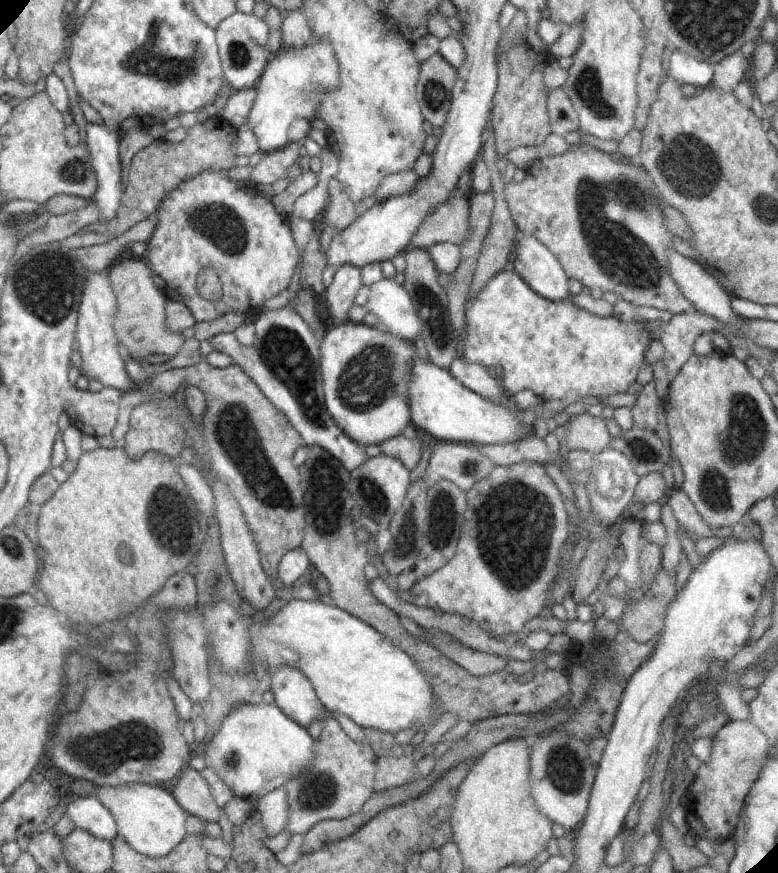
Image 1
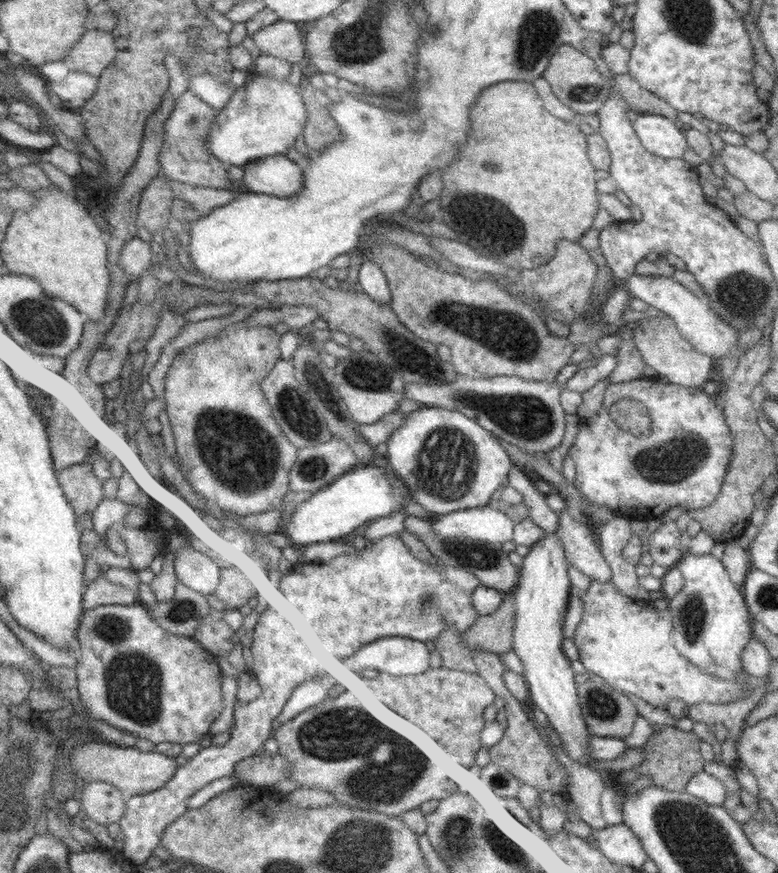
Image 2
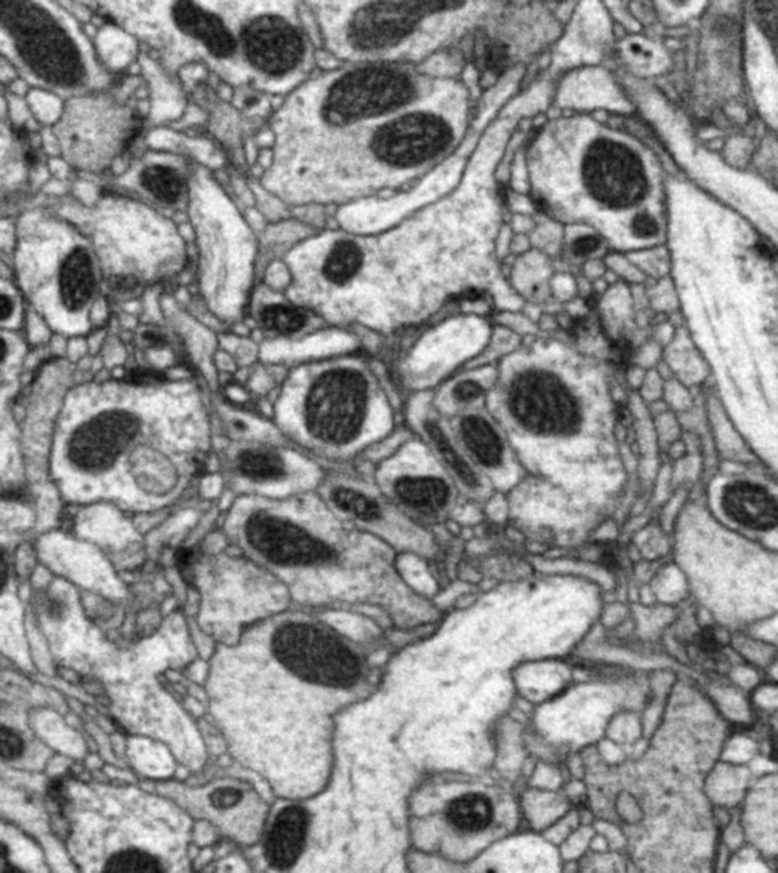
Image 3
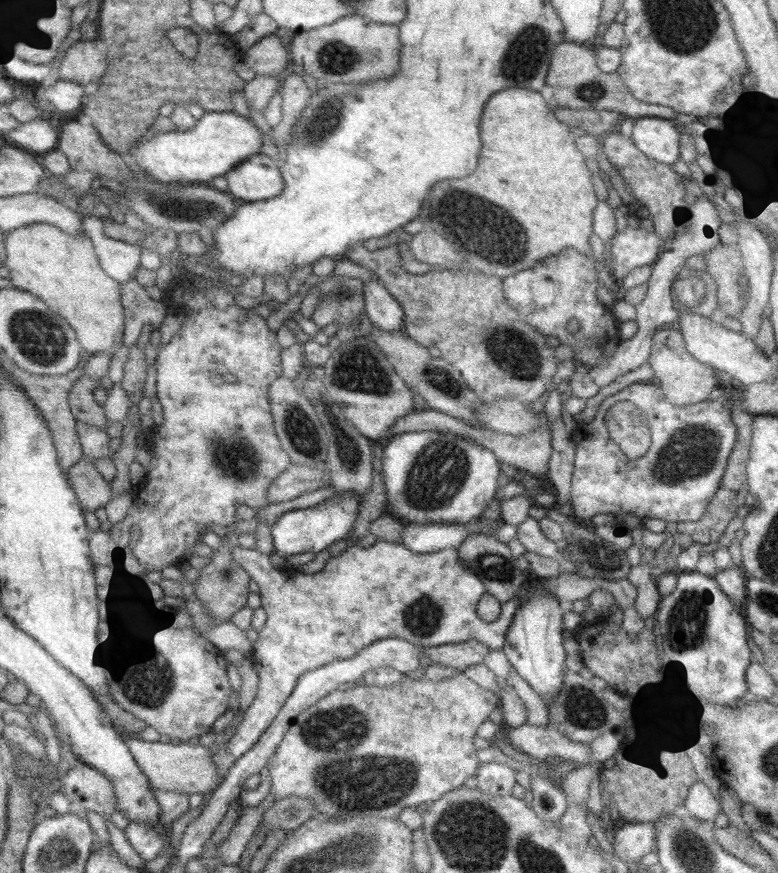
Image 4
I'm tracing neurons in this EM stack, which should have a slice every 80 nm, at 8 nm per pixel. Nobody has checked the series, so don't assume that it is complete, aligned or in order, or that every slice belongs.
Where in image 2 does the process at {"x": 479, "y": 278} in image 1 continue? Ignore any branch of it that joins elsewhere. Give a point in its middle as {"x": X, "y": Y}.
{"x": 455, "y": 655}

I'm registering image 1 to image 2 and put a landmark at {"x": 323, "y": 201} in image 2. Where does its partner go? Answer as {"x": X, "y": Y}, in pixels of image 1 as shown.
{"x": 279, "y": 650}

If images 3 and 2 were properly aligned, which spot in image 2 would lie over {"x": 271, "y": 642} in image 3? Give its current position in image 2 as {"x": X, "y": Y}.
{"x": 528, "y": 241}

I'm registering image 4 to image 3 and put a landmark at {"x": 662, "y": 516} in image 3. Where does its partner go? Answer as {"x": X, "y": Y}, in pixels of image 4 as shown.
{"x": 125, "y": 331}

